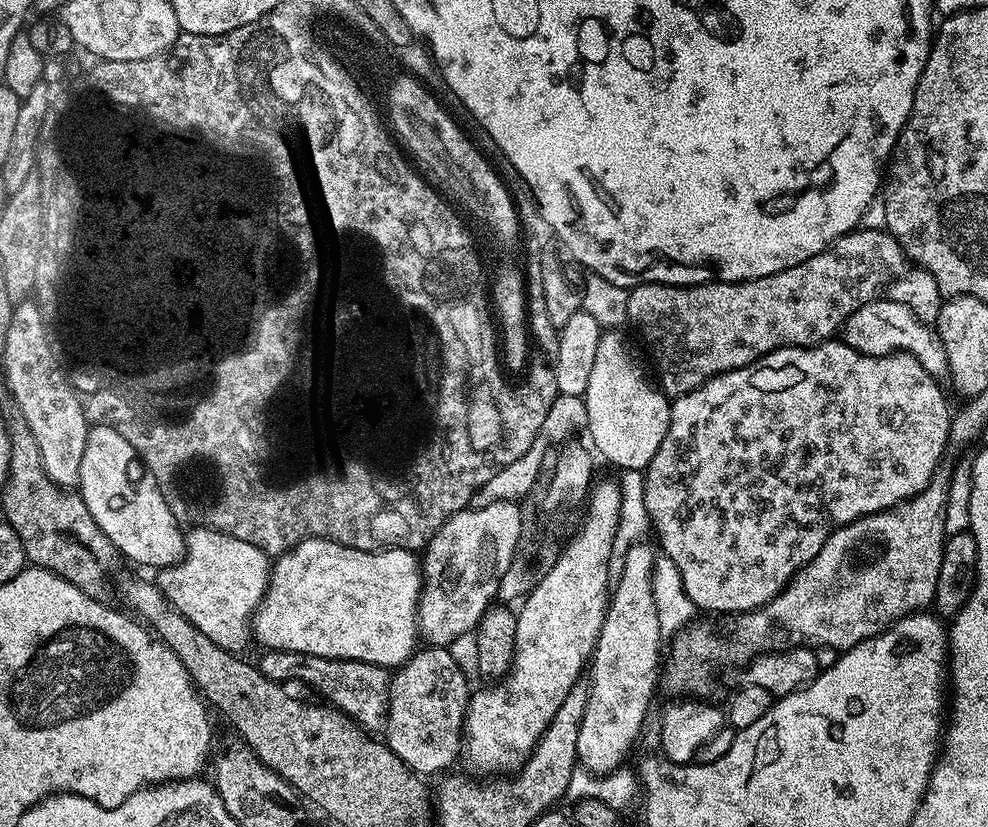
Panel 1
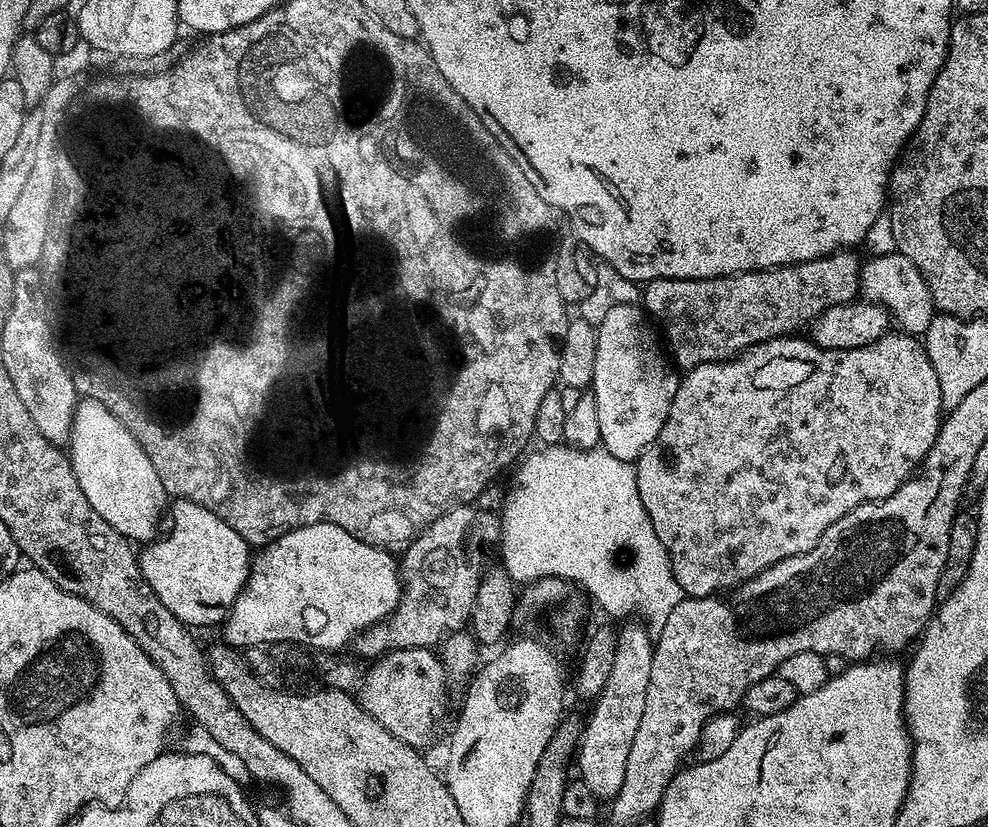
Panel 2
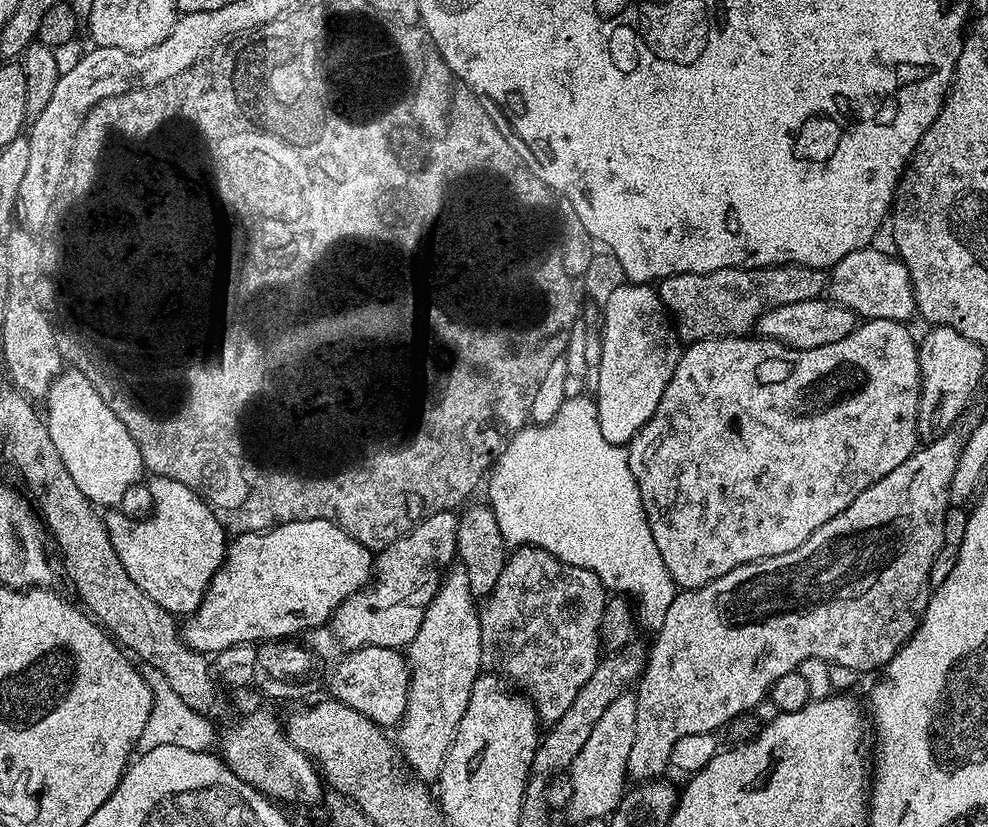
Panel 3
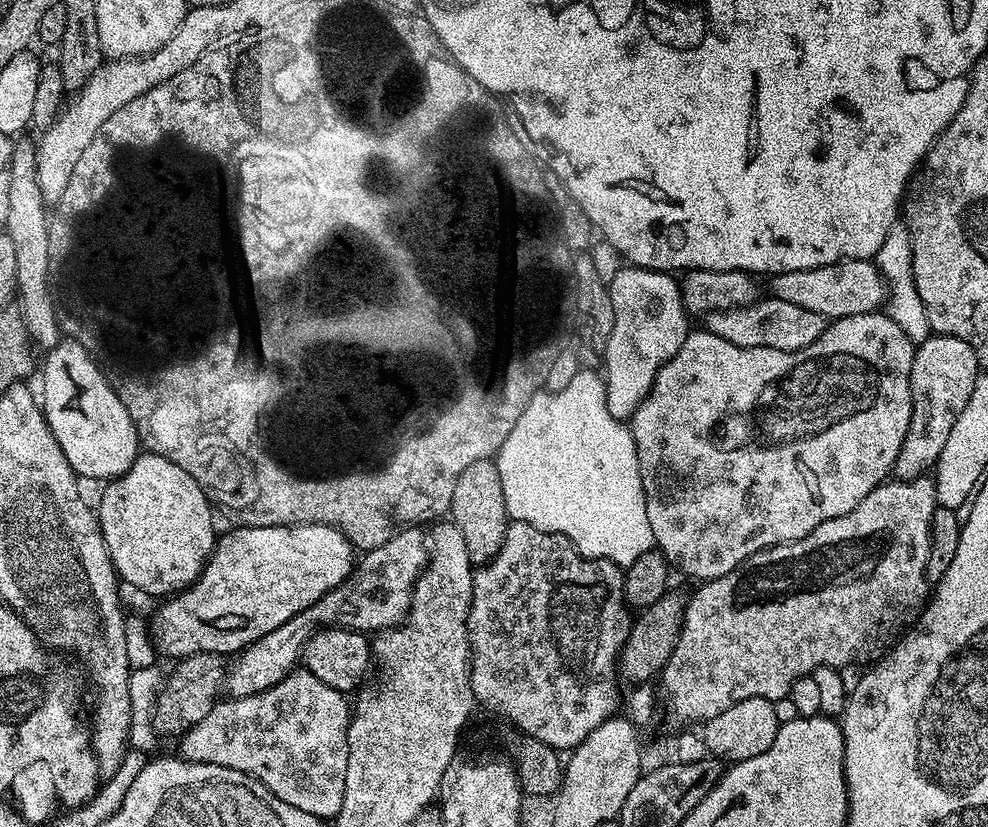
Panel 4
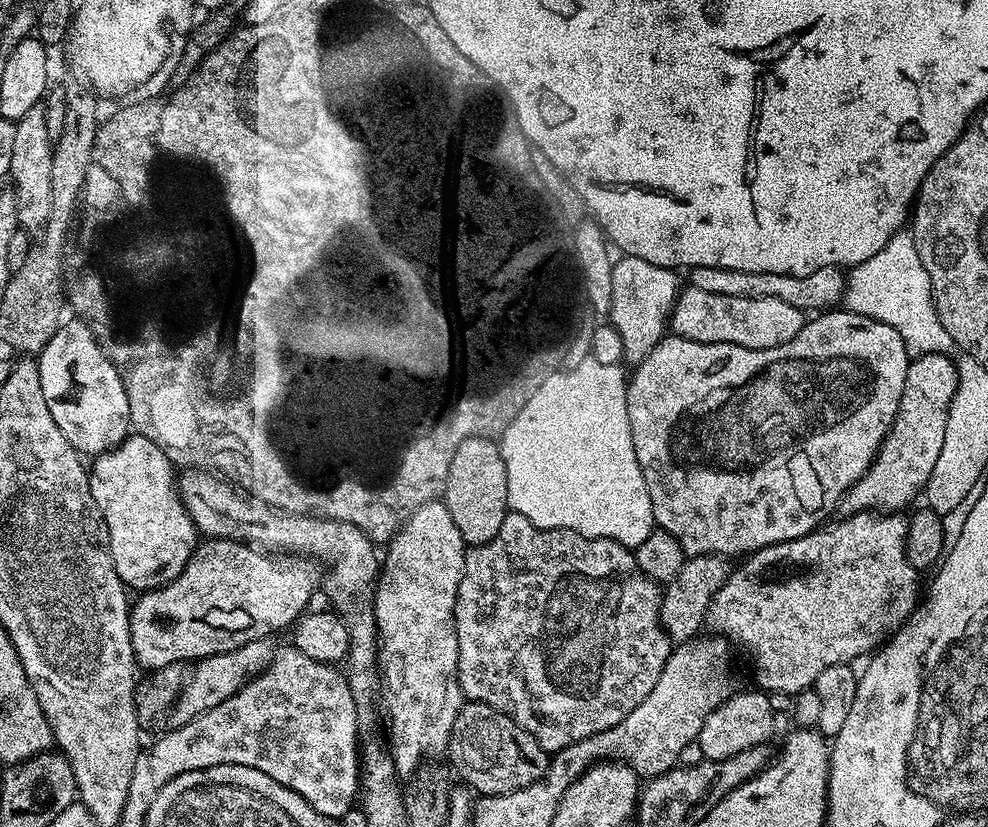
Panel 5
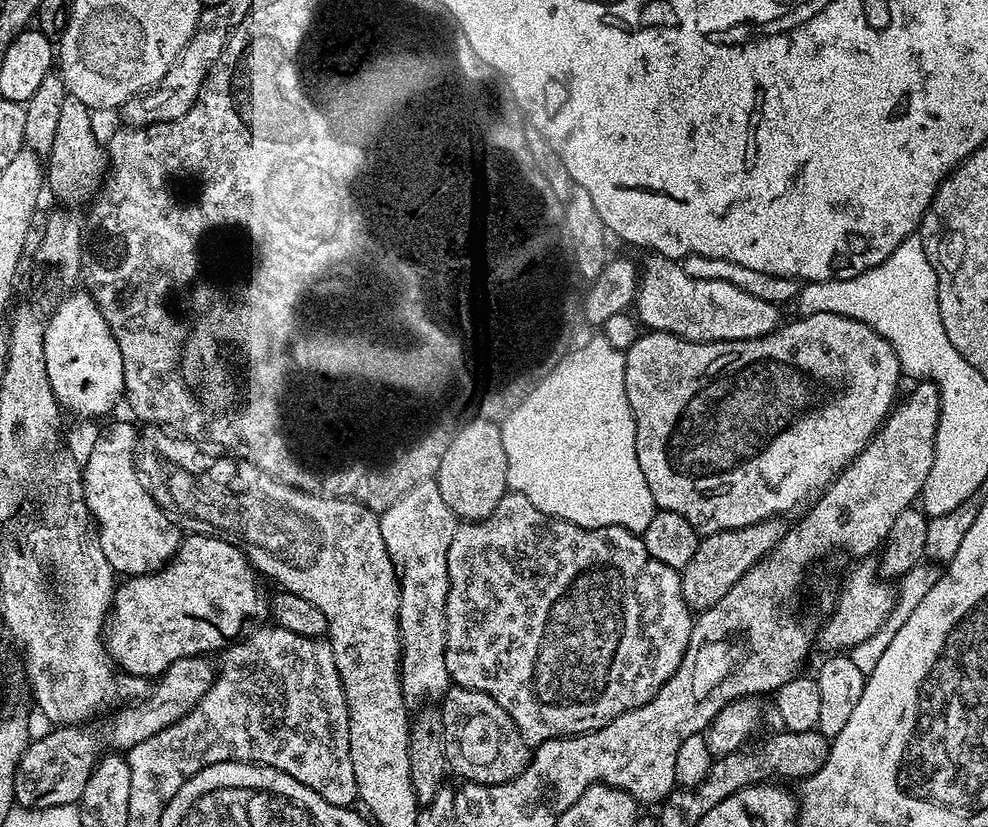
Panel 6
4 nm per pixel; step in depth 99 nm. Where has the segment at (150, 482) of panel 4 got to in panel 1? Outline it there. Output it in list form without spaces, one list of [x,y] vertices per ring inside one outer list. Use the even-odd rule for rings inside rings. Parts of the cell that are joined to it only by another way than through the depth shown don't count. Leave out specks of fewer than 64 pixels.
[[[196,526],[185,535],[180,563],[159,569],[158,583],[165,598],[190,618],[210,642],[218,642],[227,652],[240,654],[245,651],[248,639],[253,639],[251,622],[268,589],[269,575],[270,557],[261,548],[225,532]]]

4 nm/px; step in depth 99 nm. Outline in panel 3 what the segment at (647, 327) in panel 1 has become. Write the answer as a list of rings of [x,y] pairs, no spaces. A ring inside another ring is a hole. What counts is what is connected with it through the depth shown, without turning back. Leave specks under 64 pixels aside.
[[[774,264],[770,268],[727,268],[706,274],[674,274],[659,281],[661,302],[681,341],[713,340],[716,336],[743,336],[755,329],[758,318],[790,302],[823,297],[826,276],[819,268]]]

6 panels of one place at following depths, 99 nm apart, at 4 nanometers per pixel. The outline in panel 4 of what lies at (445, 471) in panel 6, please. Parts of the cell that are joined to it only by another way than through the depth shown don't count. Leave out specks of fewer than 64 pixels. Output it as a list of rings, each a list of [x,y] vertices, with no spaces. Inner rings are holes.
[[[479,460],[462,472],[454,484],[450,520],[458,526],[458,530],[462,530],[473,565],[487,564],[496,557],[498,550],[502,550],[510,517],[506,510],[506,498],[502,494],[502,478],[492,460]]]

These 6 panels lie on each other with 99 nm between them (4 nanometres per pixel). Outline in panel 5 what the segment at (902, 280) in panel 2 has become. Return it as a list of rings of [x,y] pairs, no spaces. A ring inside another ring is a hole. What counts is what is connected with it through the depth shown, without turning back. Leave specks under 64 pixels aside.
[[[698,266],[691,269],[687,276],[687,283],[691,287],[698,290],[710,290],[710,294],[730,294],[734,298],[778,298],[778,302],[787,302],[790,306],[798,306],[801,310],[835,309],[841,303],[846,283],[845,273],[839,268],[814,270],[814,274],[805,276],[787,276],[786,274]]]

